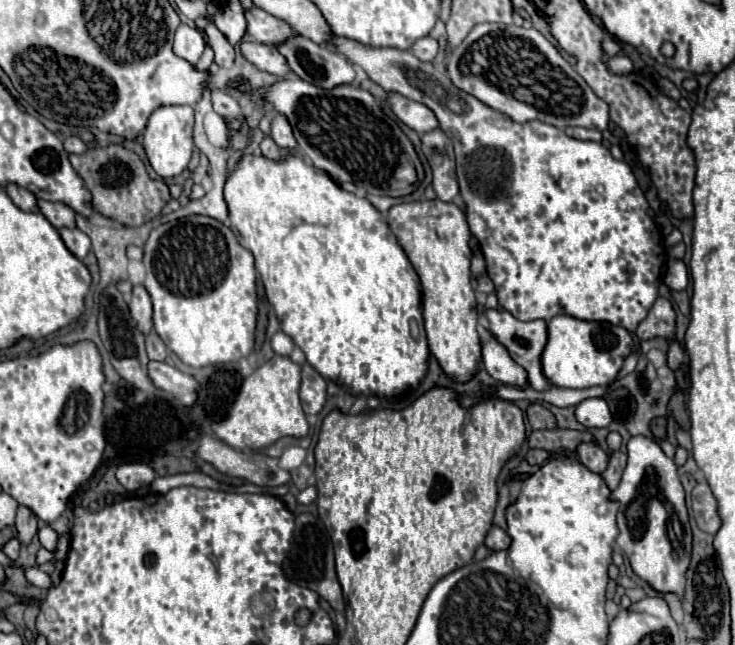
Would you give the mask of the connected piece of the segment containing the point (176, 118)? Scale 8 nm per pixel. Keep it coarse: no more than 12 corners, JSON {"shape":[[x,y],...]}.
{"shape":[[157,108],[143,148],[163,178],[193,152],[193,108]]}

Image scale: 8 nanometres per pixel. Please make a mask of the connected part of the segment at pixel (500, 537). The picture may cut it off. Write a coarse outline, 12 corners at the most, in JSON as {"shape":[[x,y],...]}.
{"shape":[[493,526],[485,546],[493,552],[507,550],[511,538],[505,530]]}

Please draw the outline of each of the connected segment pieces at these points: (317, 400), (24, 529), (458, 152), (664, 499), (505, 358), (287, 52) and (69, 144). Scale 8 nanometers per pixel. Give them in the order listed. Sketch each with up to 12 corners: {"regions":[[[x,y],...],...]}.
{"regions":[[[309,364],[301,366],[301,404],[319,414],[327,382]],[[19,506],[15,528],[27,544],[37,534],[37,518]],[[339,36],[453,142],[501,308],[635,332],[665,248],[627,162]],[[627,442],[617,546],[657,592],[685,588],[691,526],[677,464]],[[493,336],[481,344],[485,370],[501,384],[527,386],[527,372]],[[301,34],[275,44],[289,68],[329,90],[355,80],[347,58]],[[65,138],[63,146],[67,152],[83,154],[87,150],[81,138]]]}

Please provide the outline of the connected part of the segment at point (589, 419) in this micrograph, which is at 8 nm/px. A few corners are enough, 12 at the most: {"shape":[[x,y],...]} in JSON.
{"shape":[[585,398],[575,418],[585,428],[605,428],[611,412],[603,398]]}

